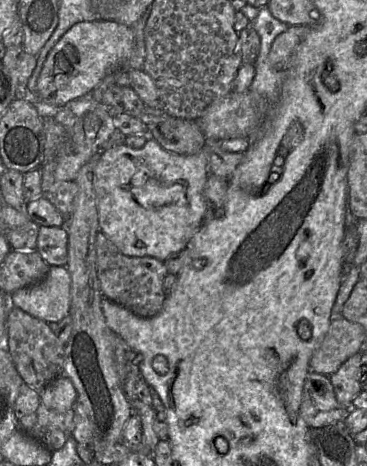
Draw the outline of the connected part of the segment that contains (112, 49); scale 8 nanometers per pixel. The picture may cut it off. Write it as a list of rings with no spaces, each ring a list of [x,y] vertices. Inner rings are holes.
[[[112,20],[76,23],[49,52],[36,83],[35,97],[54,106],[89,97],[107,75],[123,68],[134,48],[135,35],[130,26]]]

